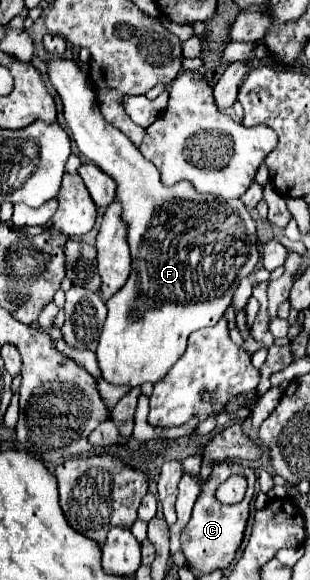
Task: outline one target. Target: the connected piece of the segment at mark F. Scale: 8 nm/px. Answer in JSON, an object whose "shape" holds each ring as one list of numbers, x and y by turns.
{"shape":[[56,57,46,61,48,81,62,99,64,119,72,131,72,137,80,153,108,173,118,189,116,195,124,207,122,219,128,225,128,245,132,253,132,271,124,287,106,301,108,317,98,341,96,357,102,379,112,385,138,387,146,381,160,381,172,369,172,365,186,351,190,333,216,325,238,289,242,277,250,275,260,259,256,247,256,225,250,211,240,199,220,199,214,195,198,193,188,181,180,181,172,187,162,185,158,169,142,157,132,141,116,127,112,127,96,105,96,95,88,89,88,73,80,69,80,63,68,57]]}

